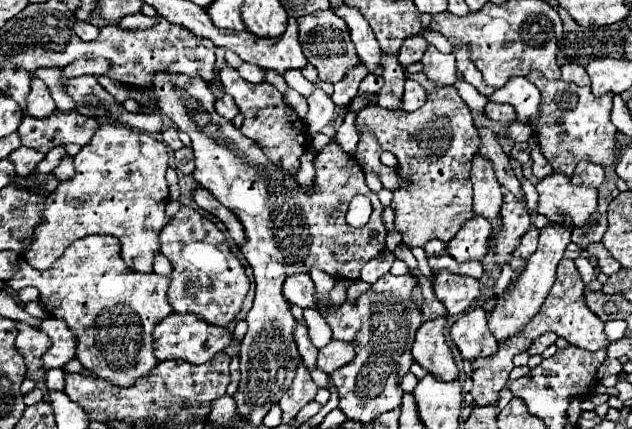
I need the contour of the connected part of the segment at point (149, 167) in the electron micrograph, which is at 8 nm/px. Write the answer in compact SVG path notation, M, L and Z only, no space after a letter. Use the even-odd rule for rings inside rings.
M117 121L101 123L93 139L73 157L75 177L63 181L59 189L49 199L45 199L41 223L35 225L33 241L23 253L25 261L35 269L45 271L63 255L63 251L73 241L97 233L97 235L113 235L121 241L123 261L129 265L129 269L137 273L153 273L151 265L161 247L159 233L171 221L171 217L167 217L165 213L165 205L169 199L169 185L165 181L167 159L169 159L167 145L153 139L153 135L137 129L127 129Z

